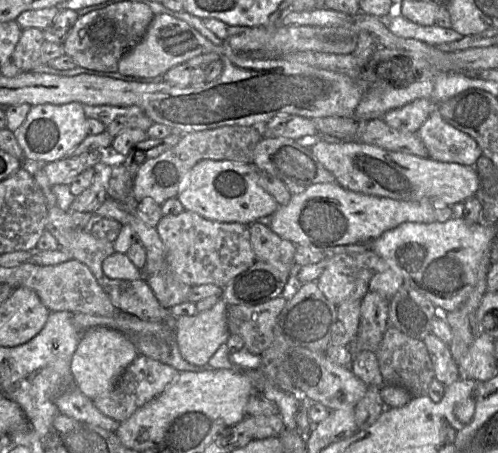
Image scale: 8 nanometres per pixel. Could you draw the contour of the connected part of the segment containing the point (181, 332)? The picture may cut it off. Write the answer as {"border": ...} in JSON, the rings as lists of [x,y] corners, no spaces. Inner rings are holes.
{"border":[[[221,299],[209,310],[198,312],[193,316],[176,317],[175,341],[181,356],[197,367],[207,367],[209,359],[216,350],[226,343],[231,335],[227,327],[228,305]]]}

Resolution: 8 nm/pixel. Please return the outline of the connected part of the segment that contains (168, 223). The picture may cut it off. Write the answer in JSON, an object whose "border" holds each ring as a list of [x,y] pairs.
{"border":[[[184,210],[178,215],[163,216],[156,230],[175,276],[191,287],[215,285],[223,288],[256,261],[250,244],[249,226],[212,221]]]}

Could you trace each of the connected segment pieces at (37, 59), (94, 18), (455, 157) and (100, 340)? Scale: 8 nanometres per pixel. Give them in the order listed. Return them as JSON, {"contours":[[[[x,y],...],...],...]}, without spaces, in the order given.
{"contours":[[[[27,28],[22,31],[12,55],[12,62],[21,72],[31,72],[43,65],[41,52],[44,42],[43,30]]],[[[123,1],[80,16],[64,45],[65,55],[78,67],[100,71],[118,71],[119,61],[144,37],[155,14],[149,6]]],[[[434,109],[417,131],[428,157],[443,163],[475,166],[482,151],[476,141],[444,121]]],[[[97,326],[82,334],[71,360],[71,374],[81,392],[94,400],[113,389],[124,370],[138,355],[132,340],[125,334],[105,326]]]]}

